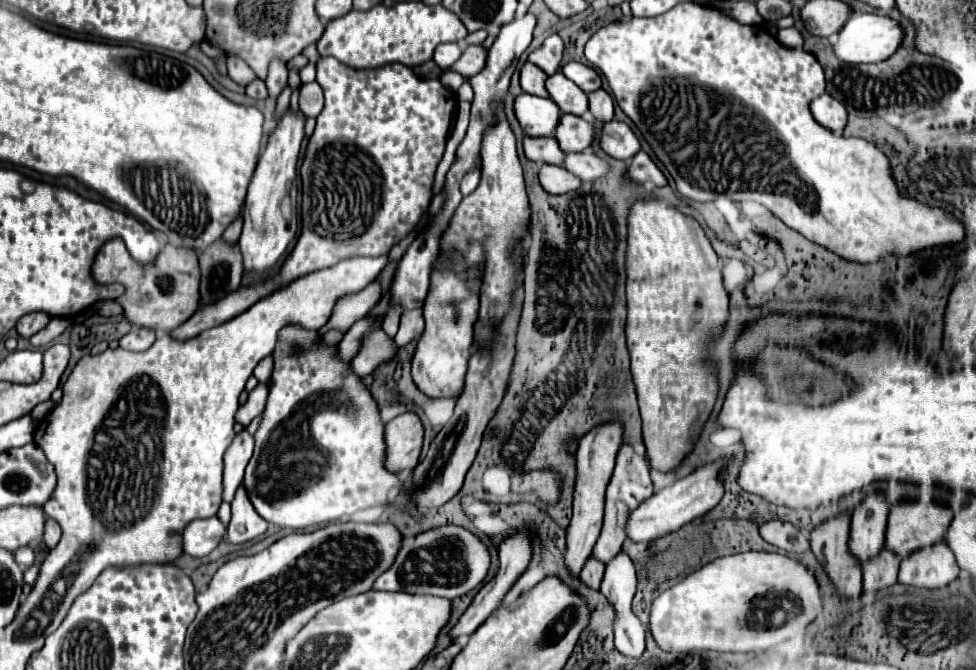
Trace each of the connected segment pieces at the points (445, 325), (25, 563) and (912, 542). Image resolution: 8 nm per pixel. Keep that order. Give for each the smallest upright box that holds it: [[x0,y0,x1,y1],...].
[[412,267,478,399],[16,547,34,569],[886,501,952,557]]

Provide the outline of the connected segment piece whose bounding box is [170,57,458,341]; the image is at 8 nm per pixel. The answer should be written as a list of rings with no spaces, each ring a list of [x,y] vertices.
[[[320,57],[316,69],[316,81],[324,91],[326,103],[316,119],[316,129],[308,141],[306,155],[300,167],[302,233],[296,241],[296,247],[284,259],[280,271],[272,273],[266,281],[246,287],[240,285],[238,291],[226,293],[222,301],[202,305],[186,323],[182,323],[182,327],[170,333],[174,339],[192,339],[210,327],[222,325],[234,315],[240,315],[242,311],[252,307],[262,297],[288,285],[288,281],[294,281],[318,269],[332,267],[346,257],[380,257],[382,253],[388,253],[392,245],[410,235],[426,213],[432,199],[434,173],[442,159],[452,113],[458,101],[456,93],[444,87],[438,79],[416,77],[410,67],[400,63],[356,71],[336,61],[334,57]]]

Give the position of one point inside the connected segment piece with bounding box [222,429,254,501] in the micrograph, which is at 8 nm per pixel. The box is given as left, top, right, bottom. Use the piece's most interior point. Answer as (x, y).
(236, 458)

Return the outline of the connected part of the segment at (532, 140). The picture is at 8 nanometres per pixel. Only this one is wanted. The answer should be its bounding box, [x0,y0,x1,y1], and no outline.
[524,137,564,165]

